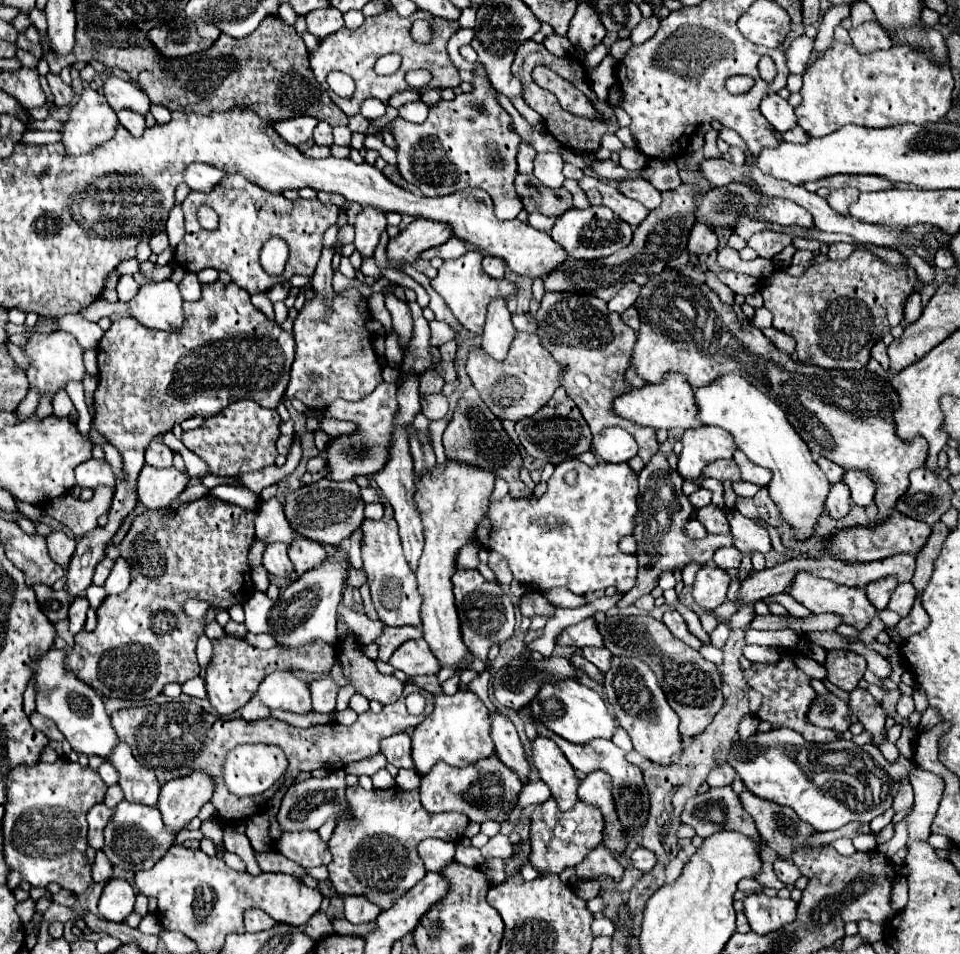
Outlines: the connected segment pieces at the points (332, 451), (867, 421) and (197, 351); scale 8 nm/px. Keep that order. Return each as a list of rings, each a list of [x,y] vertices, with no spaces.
[[[380,383],[368,397],[358,403],[348,401],[334,401],[326,411],[324,417],[338,417],[344,421],[352,421],[358,425],[358,431],[352,435],[336,437],[330,441],[326,459],[328,459],[328,477],[334,481],[352,481],[356,475],[374,475],[380,471],[388,461],[388,447],[392,441],[392,421],[398,409],[396,403],[398,387],[392,383]]]
[[[680,273],[648,277],[636,309],[642,325],[634,345],[632,365],[640,377],[648,383],[658,383],[666,373],[676,371],[686,375],[694,387],[710,385],[730,371],[746,377],[750,385],[780,405],[812,453],[838,463],[846,471],[858,469],[868,473],[876,483],[876,523],[886,521],[896,509],[898,497],[908,489],[910,471],[924,467],[928,443],[922,437],[904,443],[894,433],[894,421],[890,417],[892,385],[886,377],[866,369],[828,371],[794,361],[790,355],[778,351],[760,329],[742,323],[732,305],[722,303],[706,283],[690,281],[690,277]]]
[[[216,281],[202,284],[202,297],[194,303],[184,303],[186,321],[178,333],[146,329],[142,323],[134,321],[134,317],[122,317],[112,323],[112,327],[104,333],[98,345],[98,389],[94,391],[96,415],[94,425],[96,429],[122,453],[124,457],[124,471],[128,473],[128,481],[116,483],[116,493],[112,499],[112,507],[108,511],[108,525],[94,529],[86,537],[78,539],[76,553],[66,569],[66,591],[76,595],[90,587],[96,563],[100,563],[106,555],[112,537],[120,529],[124,517],[136,507],[136,479],[140,469],[144,467],[144,451],[146,445],[156,435],[168,433],[174,423],[182,423],[194,415],[204,419],[214,417],[226,405],[238,399],[252,399],[262,407],[274,409],[286,391],[290,381],[290,367],[294,361],[294,337],[280,329],[276,321],[262,319],[262,312],[251,303],[250,294],[234,282],[223,284]]]

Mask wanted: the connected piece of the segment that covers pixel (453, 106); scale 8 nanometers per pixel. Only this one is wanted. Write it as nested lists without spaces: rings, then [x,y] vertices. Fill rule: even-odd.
[[[478,65],[474,77],[472,93],[462,93],[454,101],[440,101],[436,107],[430,107],[424,123],[416,125],[402,117],[392,121],[392,135],[398,145],[398,171],[426,197],[450,195],[466,187],[484,189],[494,201],[496,215],[514,219],[524,207],[514,191],[520,137],[514,133],[512,117],[496,103],[482,65]]]

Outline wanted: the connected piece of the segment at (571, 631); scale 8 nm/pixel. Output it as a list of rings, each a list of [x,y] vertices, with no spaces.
[[[586,619],[578,625],[564,629],[558,637],[558,645],[574,645],[574,647],[604,647],[602,635],[596,627],[594,619]]]

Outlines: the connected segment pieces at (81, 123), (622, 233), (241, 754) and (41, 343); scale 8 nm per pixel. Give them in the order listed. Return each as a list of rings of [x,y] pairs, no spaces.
[[[84,89],[80,103],[70,109],[70,119],[62,133],[62,145],[70,155],[82,155],[114,137],[118,117],[106,97],[94,89]]]
[[[600,205],[600,207],[590,207],[586,211],[580,209],[570,209],[566,213],[562,213],[556,219],[556,225],[550,231],[552,239],[556,243],[560,243],[564,247],[564,251],[568,253],[568,257],[572,259],[600,259],[600,257],[608,257],[612,253],[616,253],[618,249],[626,247],[632,239],[632,229],[630,225],[626,225],[624,221],[620,221],[612,209]]]
[[[240,745],[228,753],[224,781],[234,795],[258,795],[278,781],[288,767],[276,745]]]
[[[54,331],[50,335],[38,335],[38,343],[28,343],[24,347],[24,351],[32,359],[32,365],[26,369],[28,381],[32,387],[38,387],[42,393],[56,395],[56,391],[60,387],[66,387],[66,383],[70,379],[82,381],[82,377],[84,377],[84,361],[82,361],[84,349],[76,341],[76,337],[66,333],[66,331]]]

